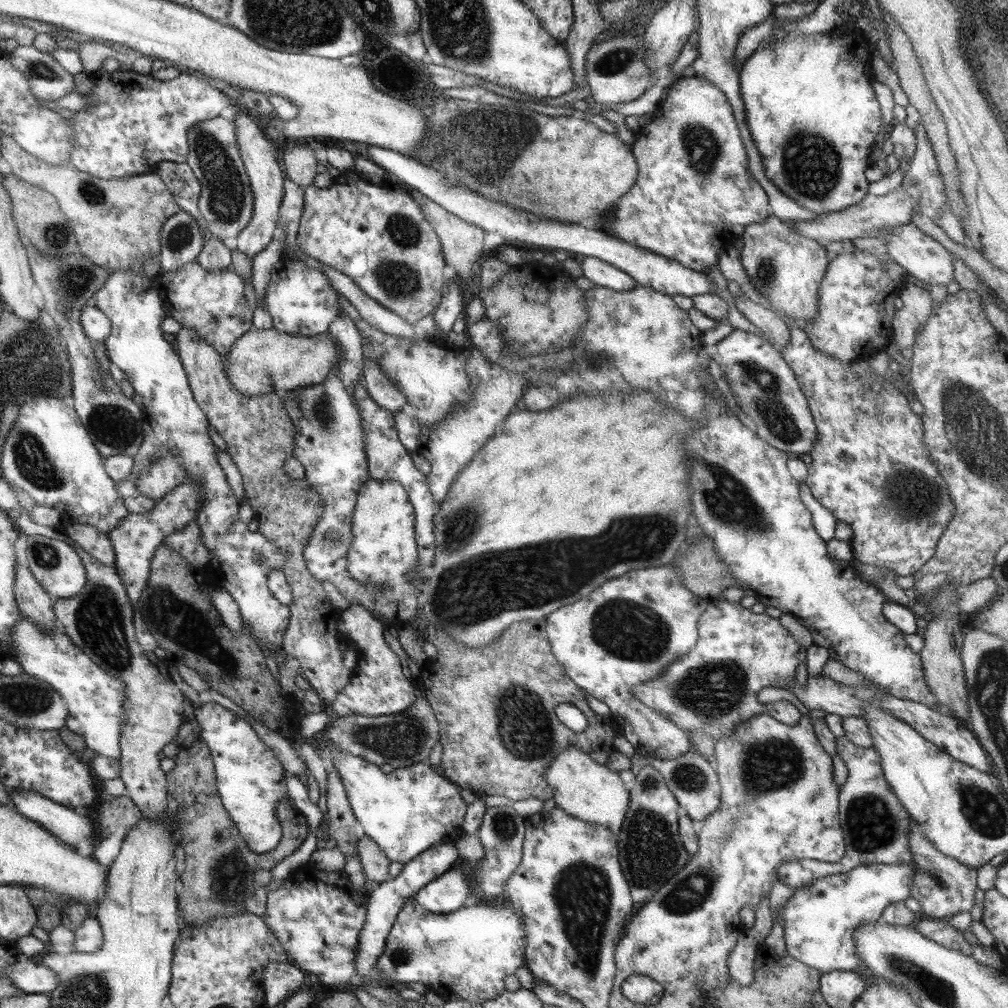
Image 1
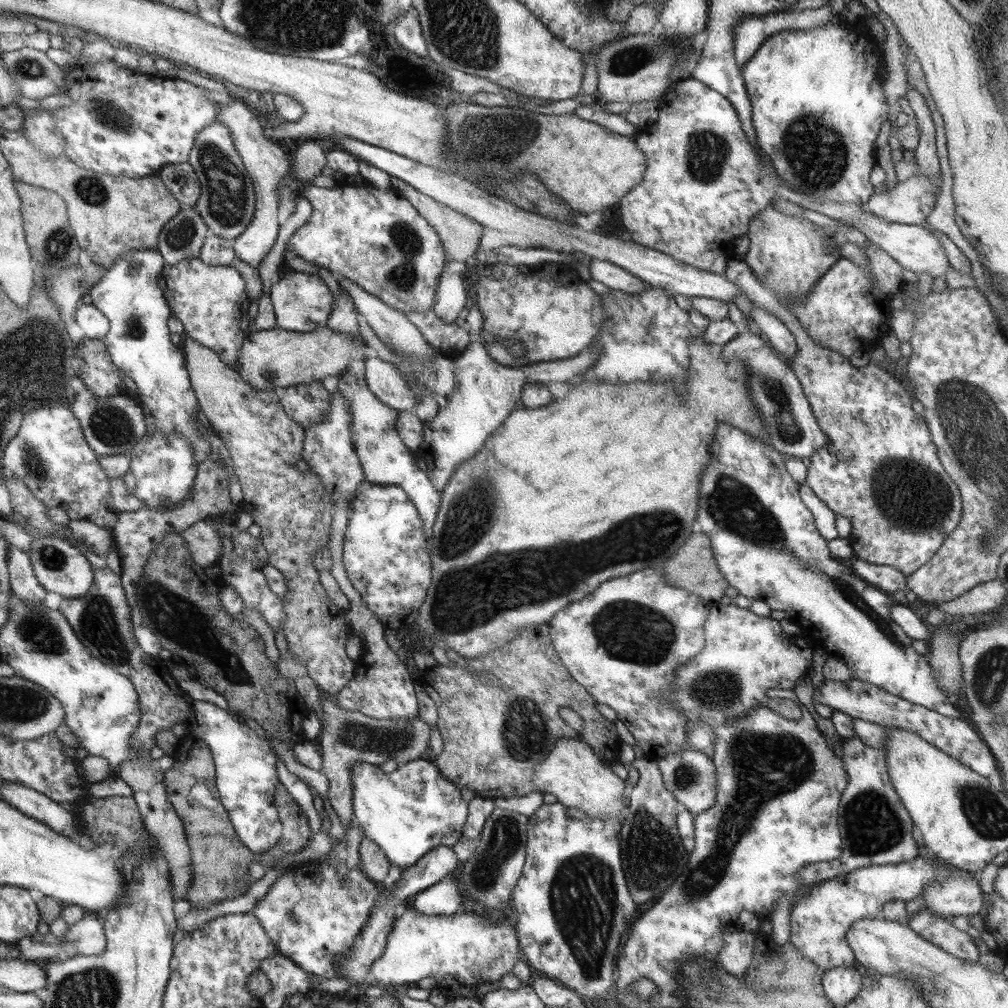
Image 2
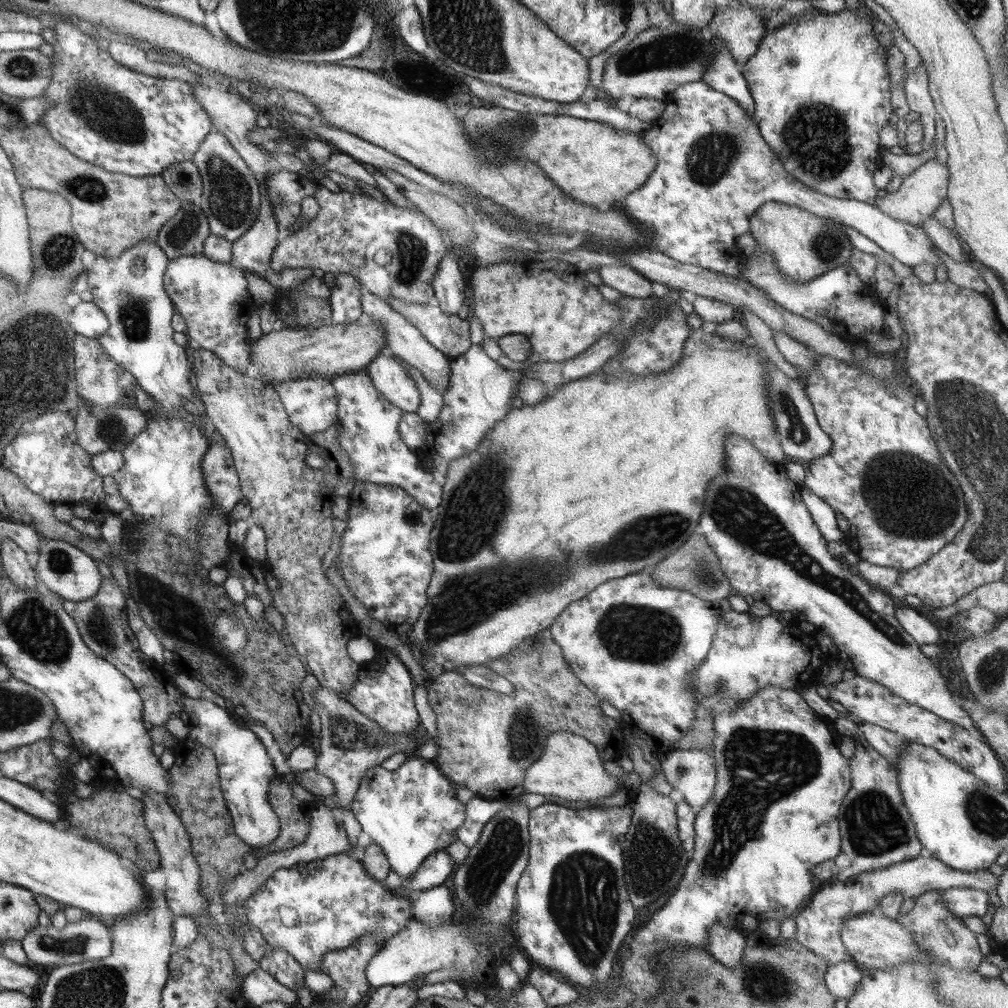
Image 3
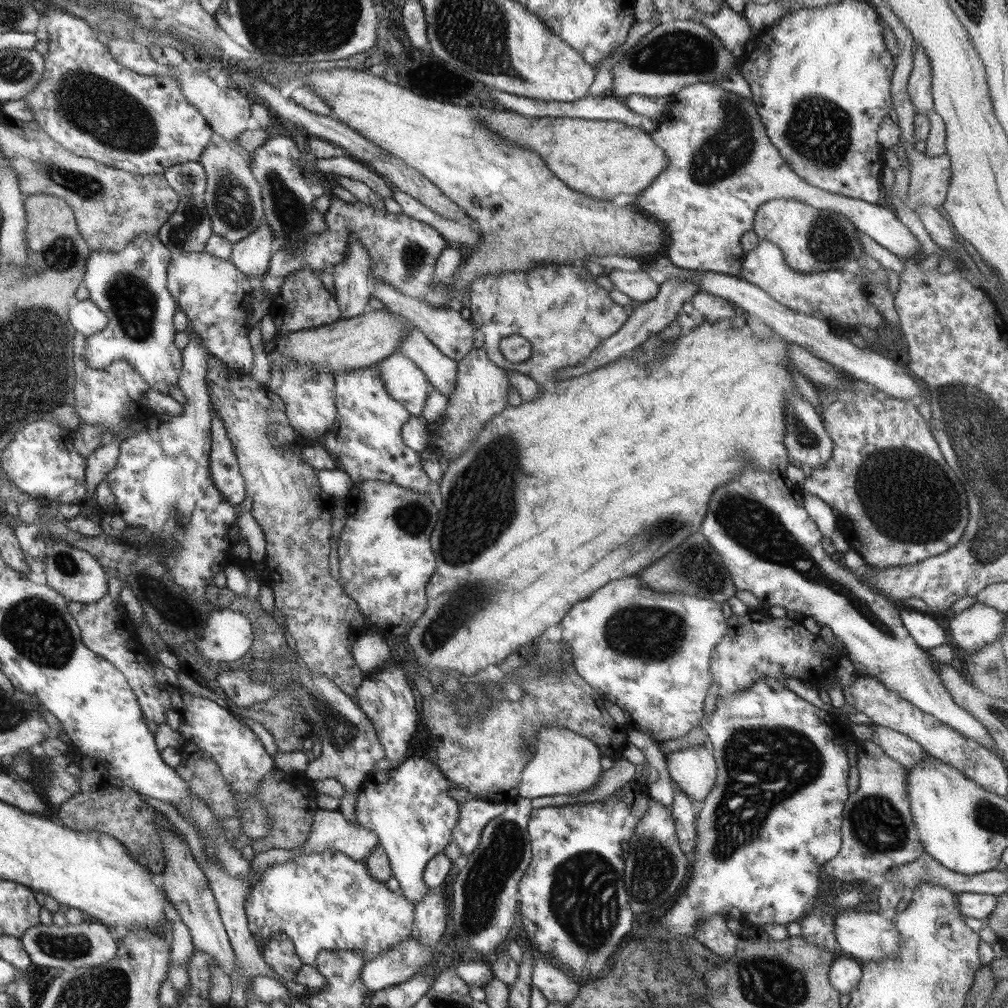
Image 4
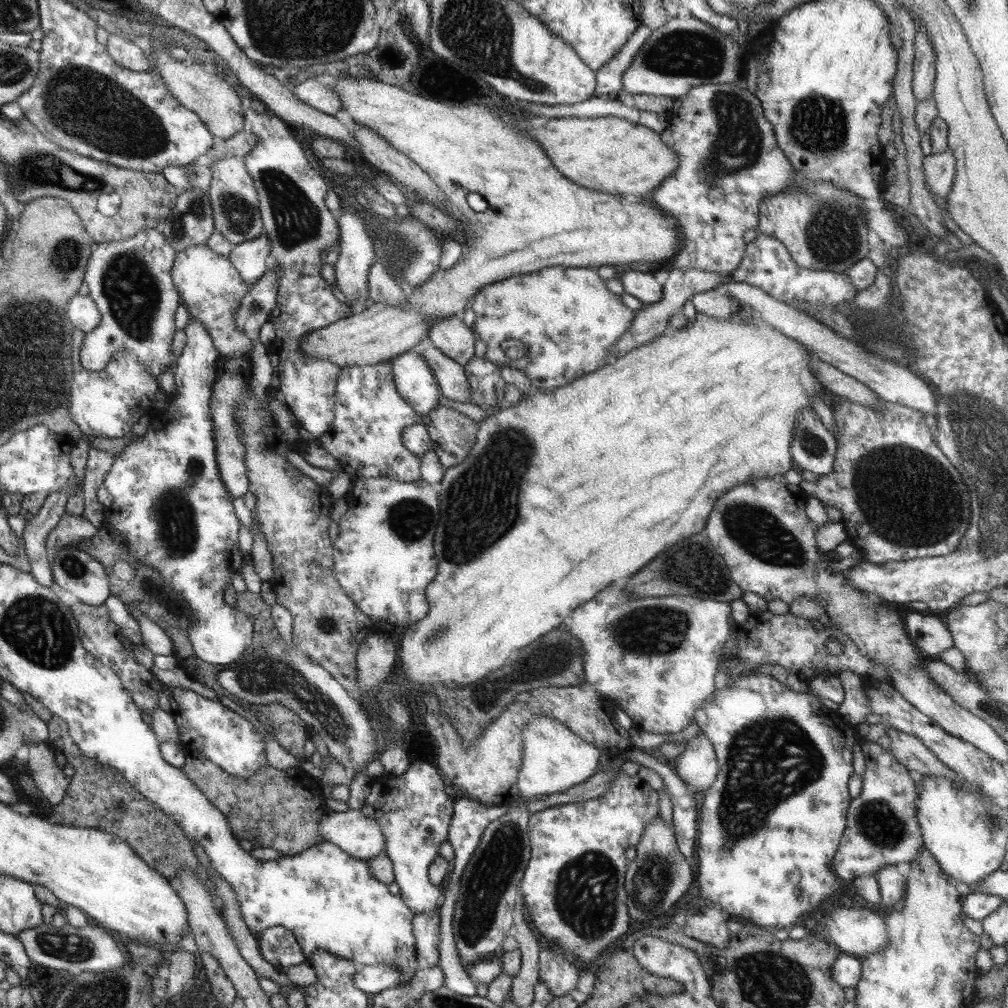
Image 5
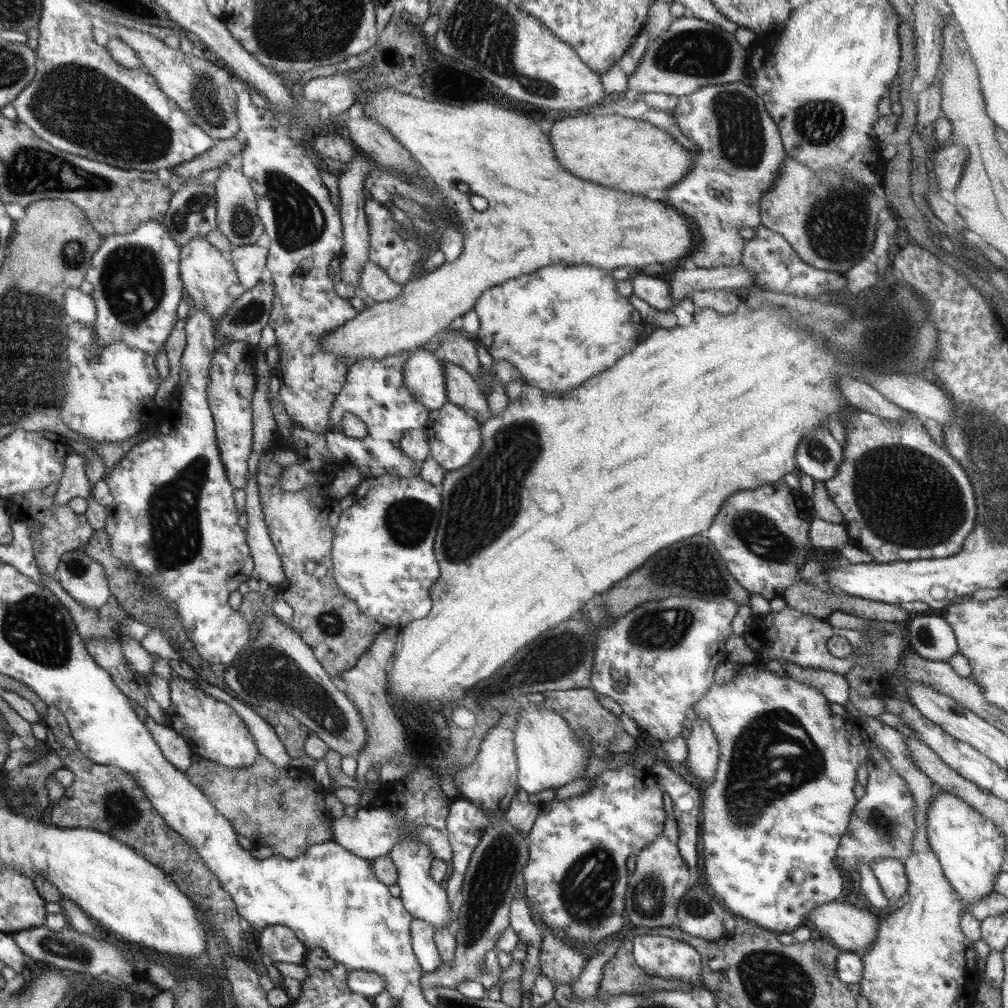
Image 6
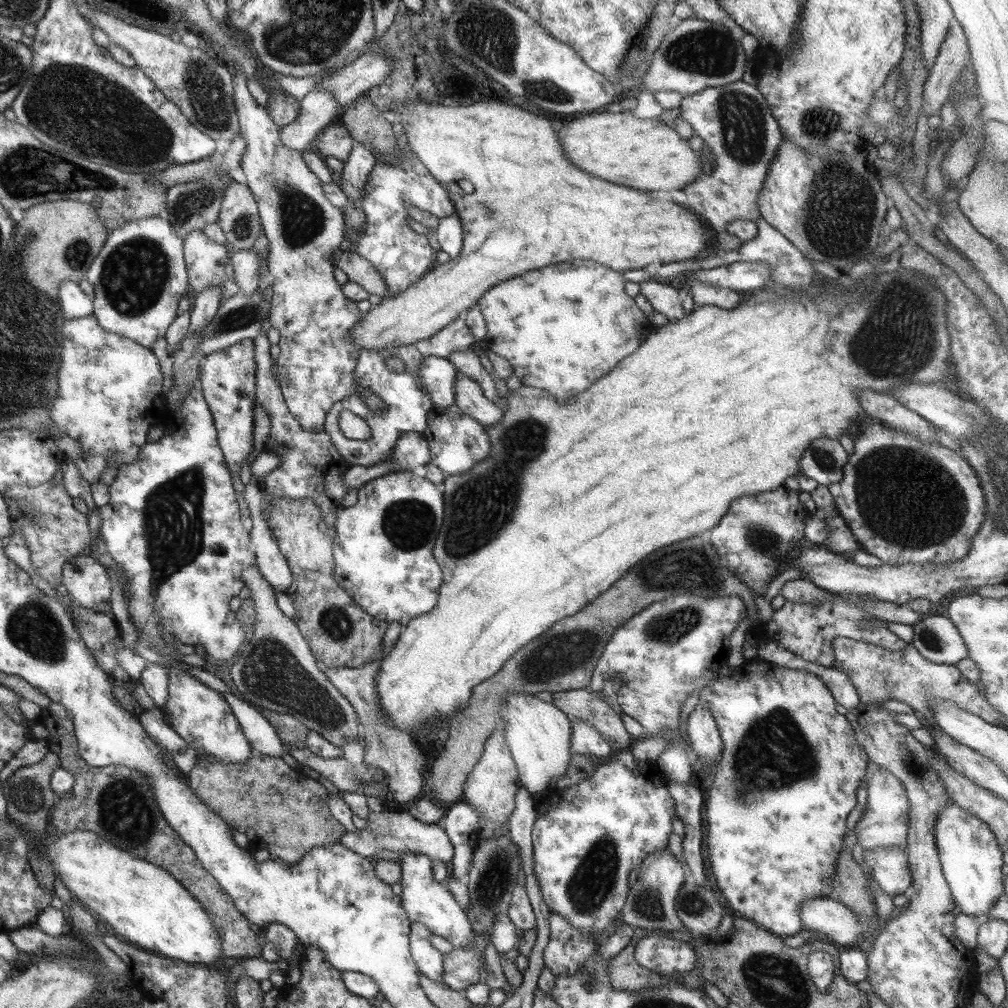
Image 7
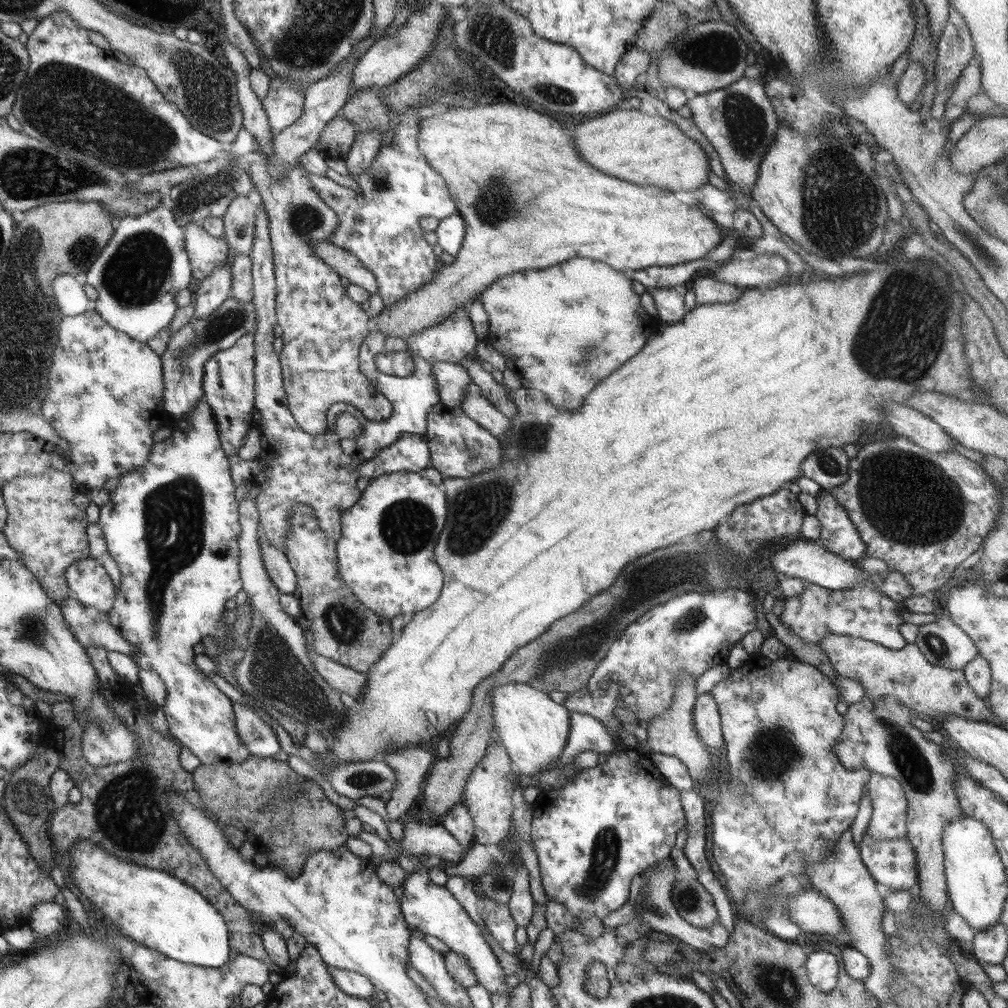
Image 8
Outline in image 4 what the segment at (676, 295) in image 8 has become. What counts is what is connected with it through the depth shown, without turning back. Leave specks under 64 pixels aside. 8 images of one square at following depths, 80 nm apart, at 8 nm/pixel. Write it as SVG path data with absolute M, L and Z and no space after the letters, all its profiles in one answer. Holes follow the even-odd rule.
M611 270L607 277L612 282L614 289L620 290L638 303L652 300L658 294L661 285L642 270L638 272Z

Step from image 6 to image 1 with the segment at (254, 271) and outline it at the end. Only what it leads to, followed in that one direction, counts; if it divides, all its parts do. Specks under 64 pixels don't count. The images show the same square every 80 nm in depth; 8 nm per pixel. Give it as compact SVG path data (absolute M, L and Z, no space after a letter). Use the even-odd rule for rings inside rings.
M241 108L236 113L234 122L238 132L239 147L242 148L243 160L252 183L252 191L255 192L255 214L247 228L238 237L234 238L236 240L234 246L247 254L252 260L253 256L262 252L272 242L276 222L280 222L278 220L278 208L280 208L280 202L282 202L282 182L286 182L286 180L284 179L284 172L280 170L278 152L276 152L274 144L262 134L262 130L248 116L248 112L244 112Z

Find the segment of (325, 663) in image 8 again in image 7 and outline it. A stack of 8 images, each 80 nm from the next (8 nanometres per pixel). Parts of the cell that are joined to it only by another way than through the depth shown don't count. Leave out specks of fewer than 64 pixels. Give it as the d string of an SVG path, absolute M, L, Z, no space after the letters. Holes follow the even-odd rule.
M372 661L363 664L362 668L345 668L340 666L325 666L321 664L324 675L338 688L354 707L358 716L362 735L362 746L364 747L364 764L377 766L387 775L386 782L389 792L386 796L388 806L392 811L400 811L404 804L413 801L422 792L422 775L420 774L426 766L426 756L415 744L410 733L398 728L394 723L385 719L379 696L376 693L376 675L381 661Z

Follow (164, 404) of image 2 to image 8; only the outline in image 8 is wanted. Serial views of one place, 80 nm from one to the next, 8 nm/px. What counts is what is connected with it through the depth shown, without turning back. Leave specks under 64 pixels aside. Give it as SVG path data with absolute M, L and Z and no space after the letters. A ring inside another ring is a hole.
M167 199L160 200L160 205L150 213L138 216L120 217L115 226L115 234L96 258L91 269L81 277L83 282L97 289L95 311L105 321L120 332L131 335L138 342L148 342L158 336L174 318L177 292L189 285L194 285L191 259L186 249L186 230L175 219L175 212Z

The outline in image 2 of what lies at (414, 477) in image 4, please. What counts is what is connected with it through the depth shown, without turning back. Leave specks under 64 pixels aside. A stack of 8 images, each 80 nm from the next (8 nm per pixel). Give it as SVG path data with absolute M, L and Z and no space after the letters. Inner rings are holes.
M352 361L349 369L338 376L336 389L340 390L349 402L352 440L366 475L365 480L379 485L401 486L417 508L419 519L422 521L421 529L430 545L433 524L441 503L441 493L434 488L425 471L416 466L416 454L402 442L396 422L399 412L385 406L374 396L366 384L364 372L364 362Z

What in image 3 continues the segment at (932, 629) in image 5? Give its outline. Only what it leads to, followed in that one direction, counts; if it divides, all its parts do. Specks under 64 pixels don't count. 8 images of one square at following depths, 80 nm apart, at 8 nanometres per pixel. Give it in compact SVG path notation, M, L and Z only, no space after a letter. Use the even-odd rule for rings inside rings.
M913 607L898 608L895 616L900 627L906 630L906 633L910 634L918 645L942 643L938 628Z

